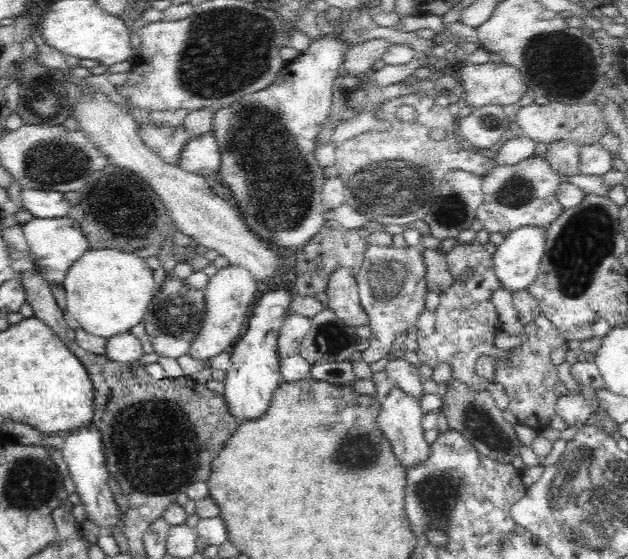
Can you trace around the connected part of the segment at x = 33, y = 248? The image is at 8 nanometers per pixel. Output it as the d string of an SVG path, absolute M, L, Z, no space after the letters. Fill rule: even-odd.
M67 217L56 219L31 219L29 223L21 225L29 244L31 259L34 268L41 276L45 277L51 287L53 284L63 284L68 270L73 263L86 251L89 251L87 239L79 223L75 223Z

